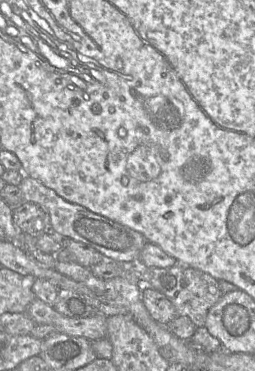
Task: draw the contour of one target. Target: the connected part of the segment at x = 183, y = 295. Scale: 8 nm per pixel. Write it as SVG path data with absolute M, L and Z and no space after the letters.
M176 264L166 268L139 269L143 287L151 287L164 294L173 304L178 316L188 317L196 327L203 327L209 309L223 293L218 281L211 275L186 265Z

